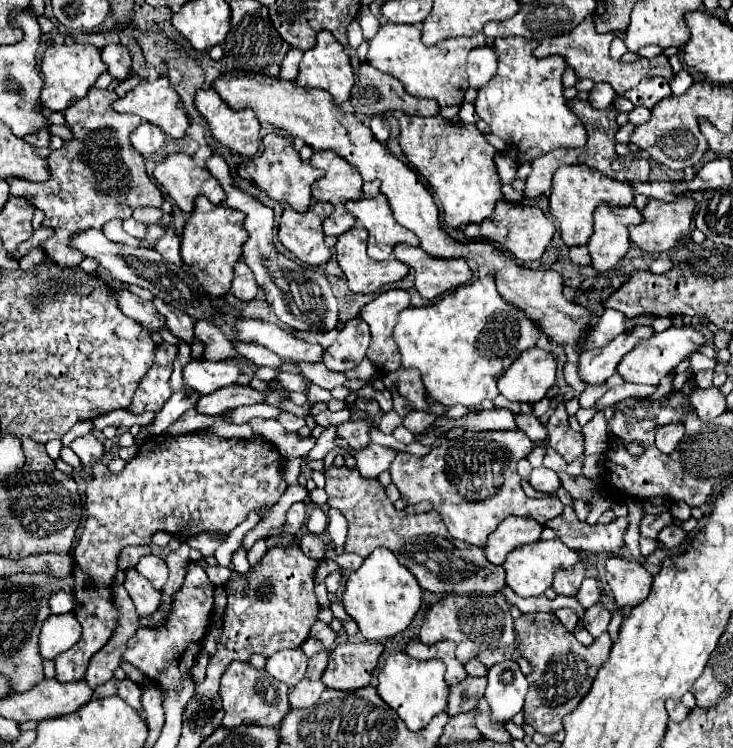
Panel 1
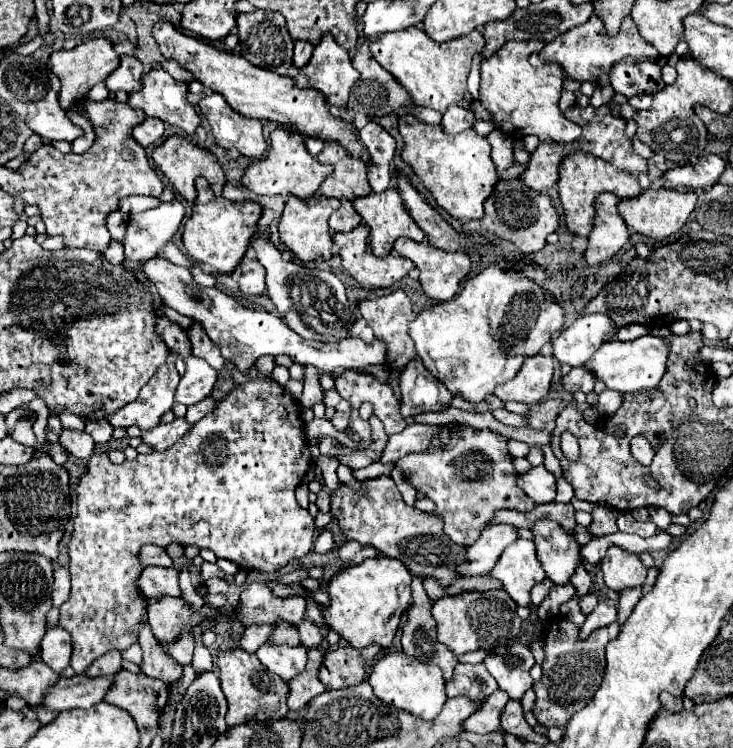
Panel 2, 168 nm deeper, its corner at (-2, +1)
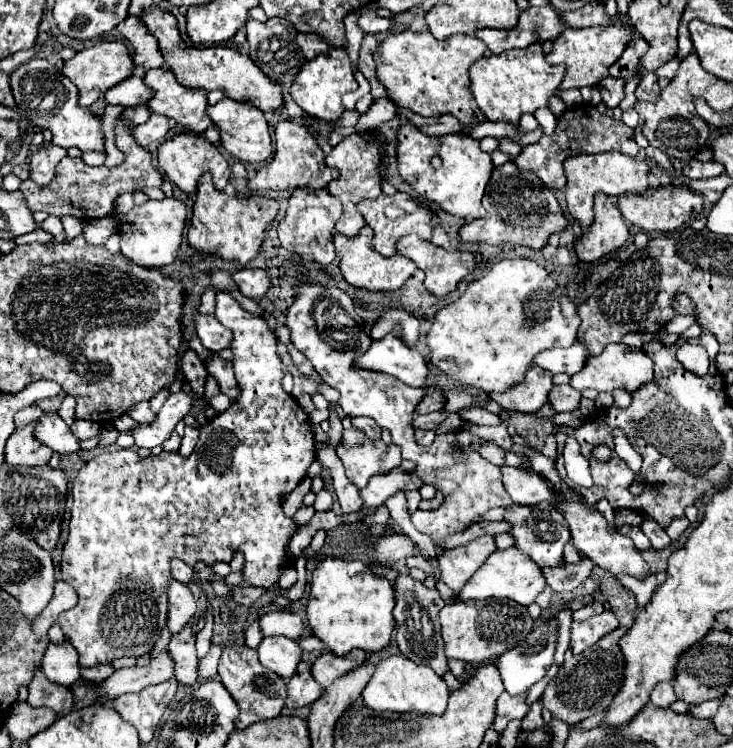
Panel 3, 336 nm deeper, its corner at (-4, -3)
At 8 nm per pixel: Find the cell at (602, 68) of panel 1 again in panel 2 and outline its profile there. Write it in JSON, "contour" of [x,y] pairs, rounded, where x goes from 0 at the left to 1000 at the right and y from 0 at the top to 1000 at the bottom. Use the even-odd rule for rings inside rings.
{"contour":[[[806,21],[798,32],[779,37],[776,43],[768,43],[765,48],[760,48],[754,56],[749,56],[741,67],[738,67],[738,78],[749,80],[749,83],[763,83],[768,88],[768,96],[774,104],[787,107],[787,110],[806,110],[809,115],[831,115],[831,94],[834,88],[853,78],[855,72],[864,75],[888,75],[894,78],[896,70],[888,59],[883,59],[877,53],[877,48],[872,48],[869,35],[864,32],[859,21],[854,21],[847,31],[847,43],[842,48],[828,48],[823,27],[817,21]]]}

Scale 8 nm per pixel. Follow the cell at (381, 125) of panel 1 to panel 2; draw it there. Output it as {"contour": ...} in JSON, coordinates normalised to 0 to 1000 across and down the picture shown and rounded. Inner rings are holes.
{"contour":[[[503,163],[490,174],[490,187],[503,206],[503,246],[509,257],[531,251],[531,227],[539,206],[536,182],[514,163]]]}

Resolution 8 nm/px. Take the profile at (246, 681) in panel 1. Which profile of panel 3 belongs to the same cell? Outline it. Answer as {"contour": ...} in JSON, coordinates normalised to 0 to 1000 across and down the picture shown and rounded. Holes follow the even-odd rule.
{"contour":[[[326,861],[307,866],[302,874],[302,882],[299,882],[299,904],[302,904],[304,917],[318,930],[318,936],[323,939],[323,944],[329,949],[326,960],[321,963],[323,976],[332,976],[340,968],[348,968],[356,963],[378,960],[383,955],[383,947],[389,944],[389,933],[392,933],[392,914],[383,904],[378,904],[375,898],[367,898],[364,893],[356,890],[351,872],[345,866],[326,864]]]}

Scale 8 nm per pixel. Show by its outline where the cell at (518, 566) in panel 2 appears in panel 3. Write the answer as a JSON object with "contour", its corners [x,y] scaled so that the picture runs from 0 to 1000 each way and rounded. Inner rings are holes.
{"contour":[[[689,733],[689,735],[678,735],[670,749],[664,749],[664,754],[659,754],[653,759],[653,765],[637,778],[637,783],[632,783],[632,789],[626,791],[626,802],[659,802],[659,799],[697,799],[714,810],[727,807],[727,802],[733,799],[733,794],[744,786],[744,773],[738,759],[714,738],[708,738],[708,733]]]}

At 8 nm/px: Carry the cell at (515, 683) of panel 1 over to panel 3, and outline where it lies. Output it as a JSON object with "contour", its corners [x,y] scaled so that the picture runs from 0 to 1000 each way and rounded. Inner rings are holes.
{"contour":[[[741,832],[727,840],[711,864],[692,869],[678,882],[683,909],[689,922],[703,930],[719,925],[730,912],[735,912],[746,893],[754,888],[760,842],[744,837]]]}

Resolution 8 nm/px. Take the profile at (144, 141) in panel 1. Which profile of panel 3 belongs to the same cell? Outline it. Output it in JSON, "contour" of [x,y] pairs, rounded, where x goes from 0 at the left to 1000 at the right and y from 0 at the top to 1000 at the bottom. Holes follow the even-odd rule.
{"contour":[[[206,152],[198,166],[190,166],[190,168],[181,171],[181,184],[195,198],[203,198],[203,195],[225,187],[225,179],[231,176],[231,168],[233,166],[231,166],[231,160],[225,155]]]}

